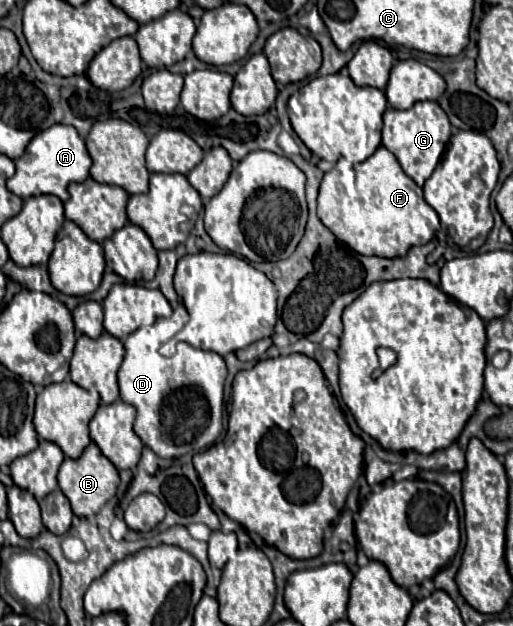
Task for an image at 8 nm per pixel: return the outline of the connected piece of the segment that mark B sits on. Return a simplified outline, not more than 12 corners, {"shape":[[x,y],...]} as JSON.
{"shape":[[94,442],[64,458],[58,486],[94,518],[116,494],[116,466]]}

